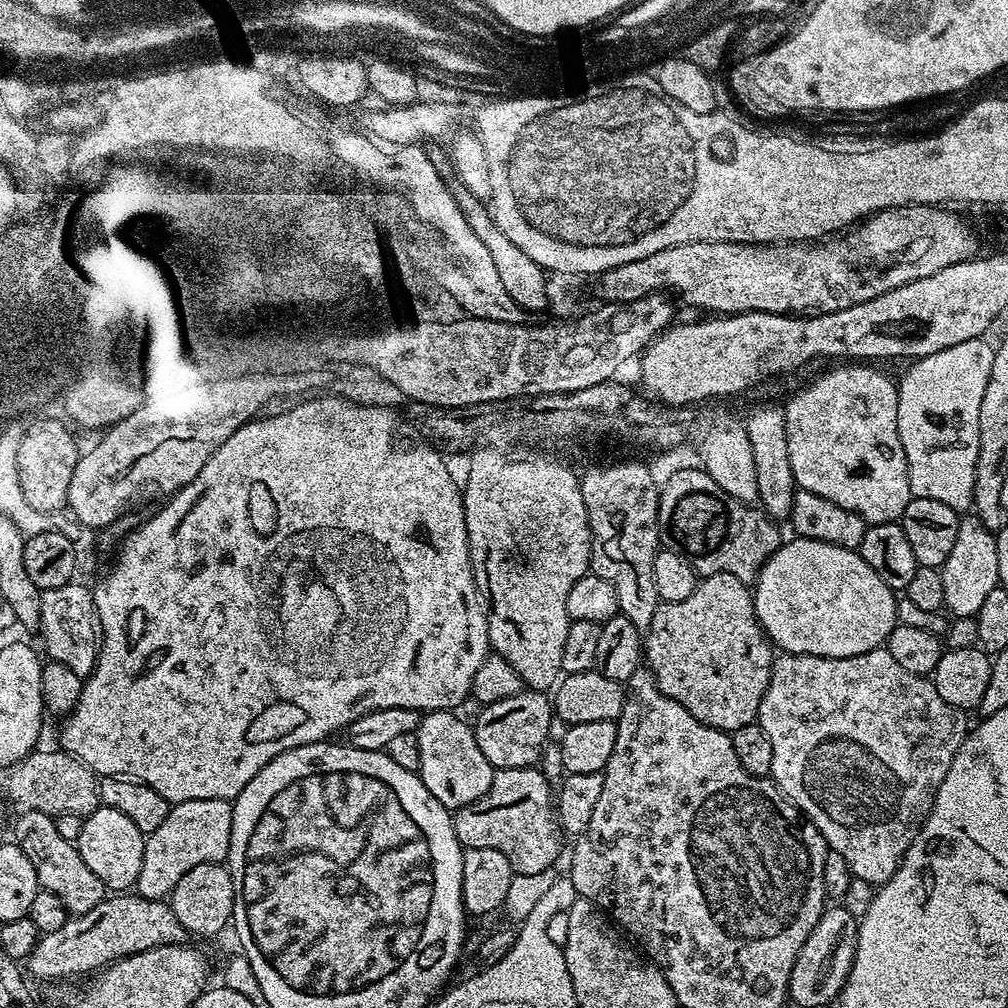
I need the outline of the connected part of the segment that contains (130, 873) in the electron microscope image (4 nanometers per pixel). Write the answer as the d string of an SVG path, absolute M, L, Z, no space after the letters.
M101 806L90 815L83 817L81 834L76 839L75 846L82 854L82 862L86 862L86 866L90 866L90 870L94 870L94 874L98 874L105 889L116 894L124 894L135 885L138 874L142 870L145 839L145 833L140 832L138 826L134 826L134 822L130 822L130 818L126 818L126 814L118 814L118 810Z

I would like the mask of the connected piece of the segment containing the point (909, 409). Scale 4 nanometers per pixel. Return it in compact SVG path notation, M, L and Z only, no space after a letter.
M983 337L960 342L915 359L897 383L898 434L906 454L913 496L931 498L964 514L972 508L981 404L993 368L995 349Z

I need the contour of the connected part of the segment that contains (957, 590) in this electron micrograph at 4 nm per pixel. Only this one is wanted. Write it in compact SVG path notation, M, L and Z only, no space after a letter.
M975 514L961 515L958 539L950 550L950 558L946 558L944 567L940 569L944 608L953 617L976 617L978 610L982 610L982 602L986 602L987 596L990 595L990 590L1000 584L996 537L997 533L990 532Z

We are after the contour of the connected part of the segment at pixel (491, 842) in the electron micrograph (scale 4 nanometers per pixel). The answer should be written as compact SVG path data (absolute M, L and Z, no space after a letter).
M539 767L502 768L493 771L492 785L482 798L455 809L452 825L461 848L486 846L486 850L498 850L510 861L513 873L520 876L540 876L560 856L562 833L554 807L554 788L541 774Z

